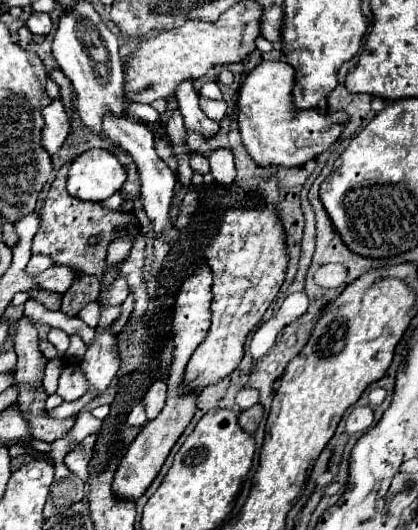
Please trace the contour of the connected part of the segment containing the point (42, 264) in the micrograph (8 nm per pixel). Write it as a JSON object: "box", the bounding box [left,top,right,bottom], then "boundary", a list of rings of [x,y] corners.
{"box":[25,256,53,276],"boundary":[[[33,256],[33,258],[29,260],[25,272],[27,272],[29,276],[37,276],[37,274],[41,274],[43,270],[47,270],[47,268],[51,268],[51,266],[53,266],[51,258],[47,258],[47,256]]]}

